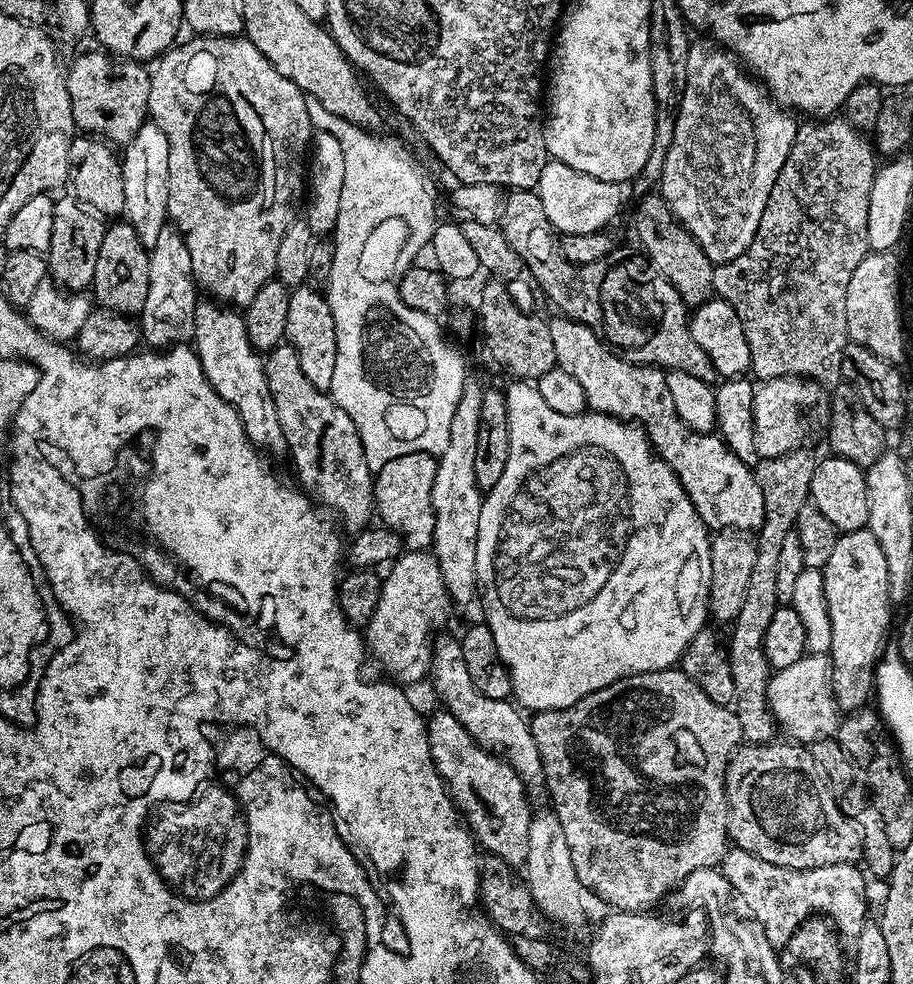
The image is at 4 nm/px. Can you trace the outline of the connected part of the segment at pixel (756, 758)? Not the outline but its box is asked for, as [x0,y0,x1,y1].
[724,740,824,869]

